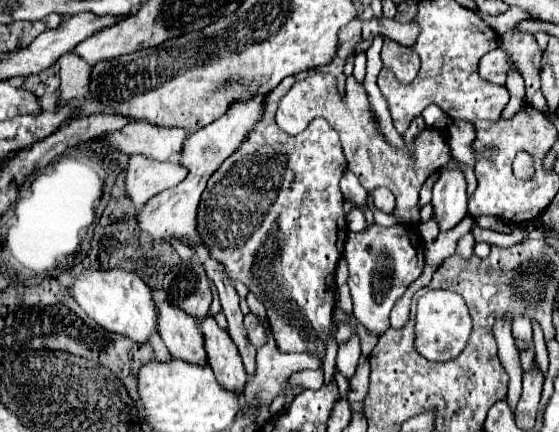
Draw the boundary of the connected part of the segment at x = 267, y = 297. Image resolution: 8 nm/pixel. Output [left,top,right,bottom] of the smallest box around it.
[196,57,346,359]

